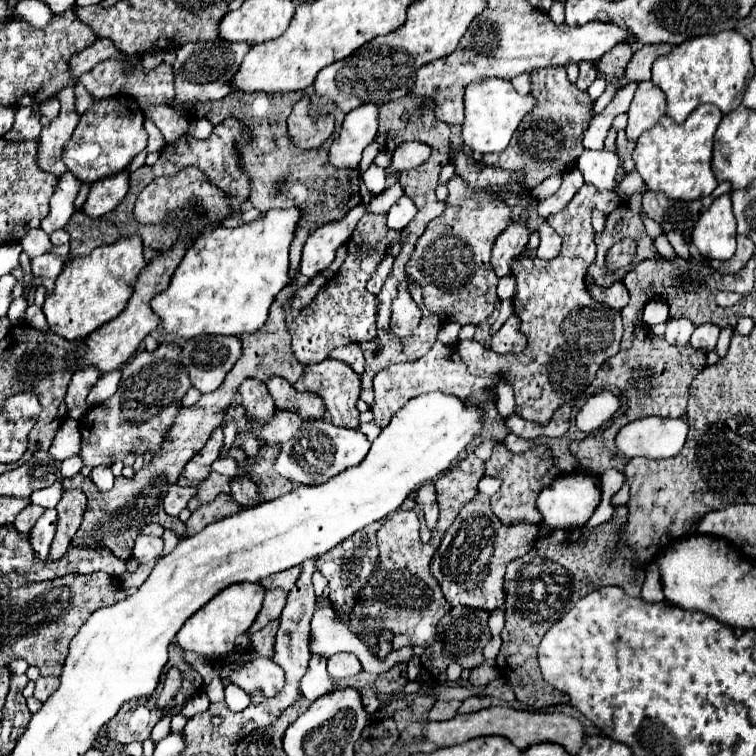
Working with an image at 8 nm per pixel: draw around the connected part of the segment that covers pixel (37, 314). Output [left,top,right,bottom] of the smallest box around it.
[25,304,50,331]

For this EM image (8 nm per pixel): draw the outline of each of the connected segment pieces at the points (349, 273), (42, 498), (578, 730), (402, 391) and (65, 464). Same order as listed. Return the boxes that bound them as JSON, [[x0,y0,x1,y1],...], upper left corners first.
[[290,213,402,365],[30,481,62,509],[426,705,584,755],[374,341,499,427],[60,455,83,478]]

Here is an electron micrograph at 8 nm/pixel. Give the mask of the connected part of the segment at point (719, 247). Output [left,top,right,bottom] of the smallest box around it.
[692,195,736,261]

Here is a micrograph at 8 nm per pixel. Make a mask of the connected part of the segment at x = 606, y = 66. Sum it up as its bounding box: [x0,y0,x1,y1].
[592,41,634,83]

